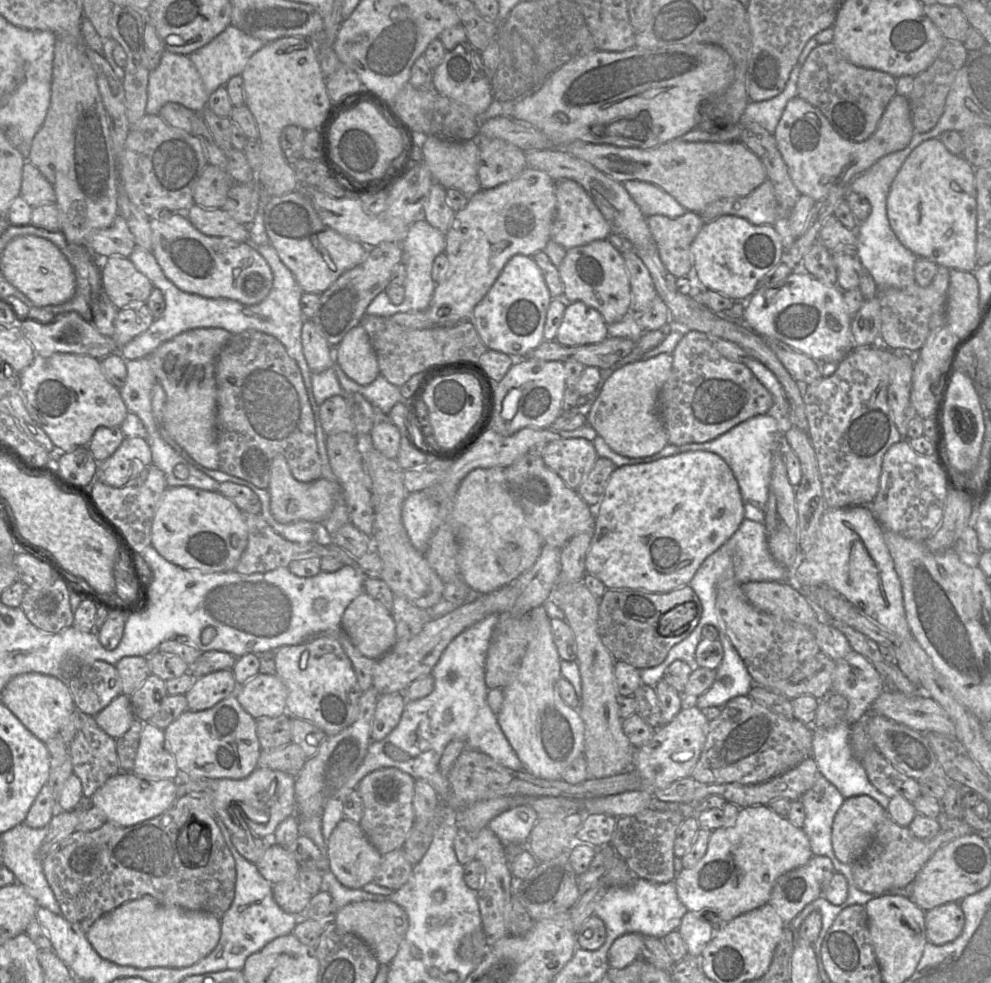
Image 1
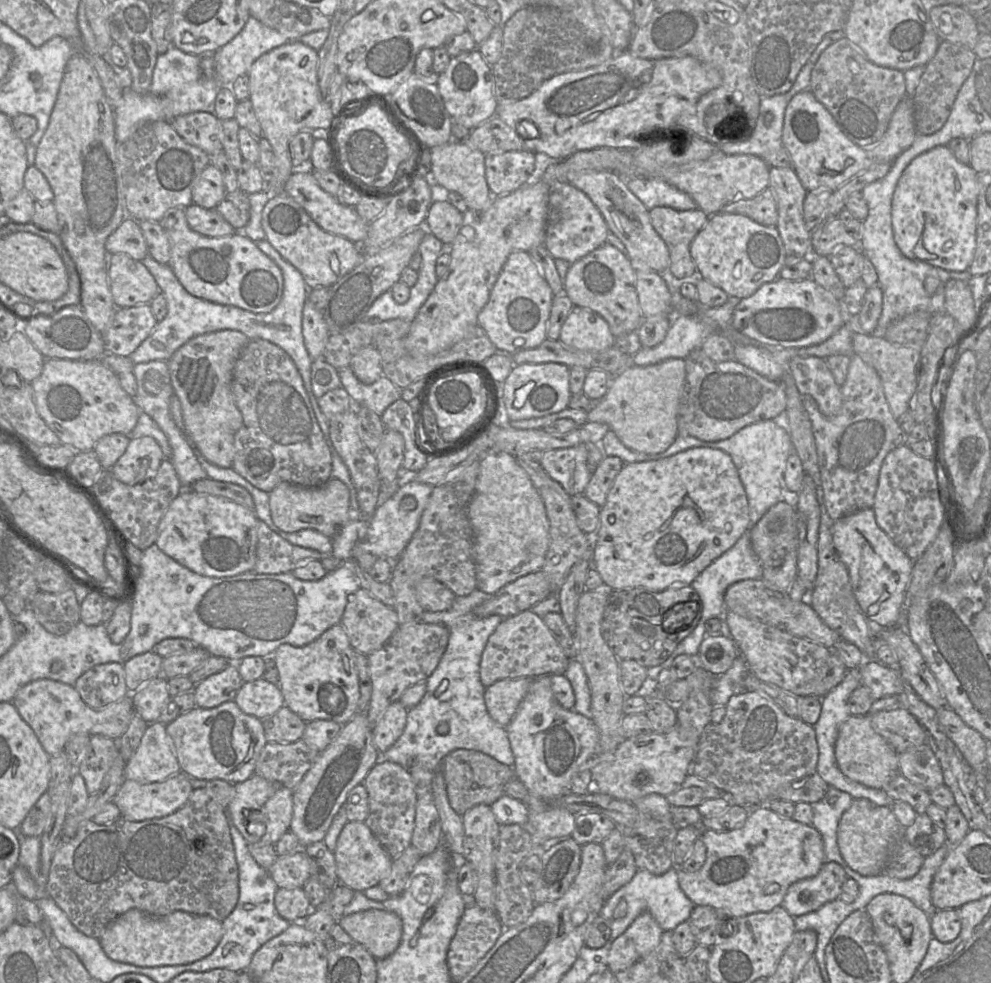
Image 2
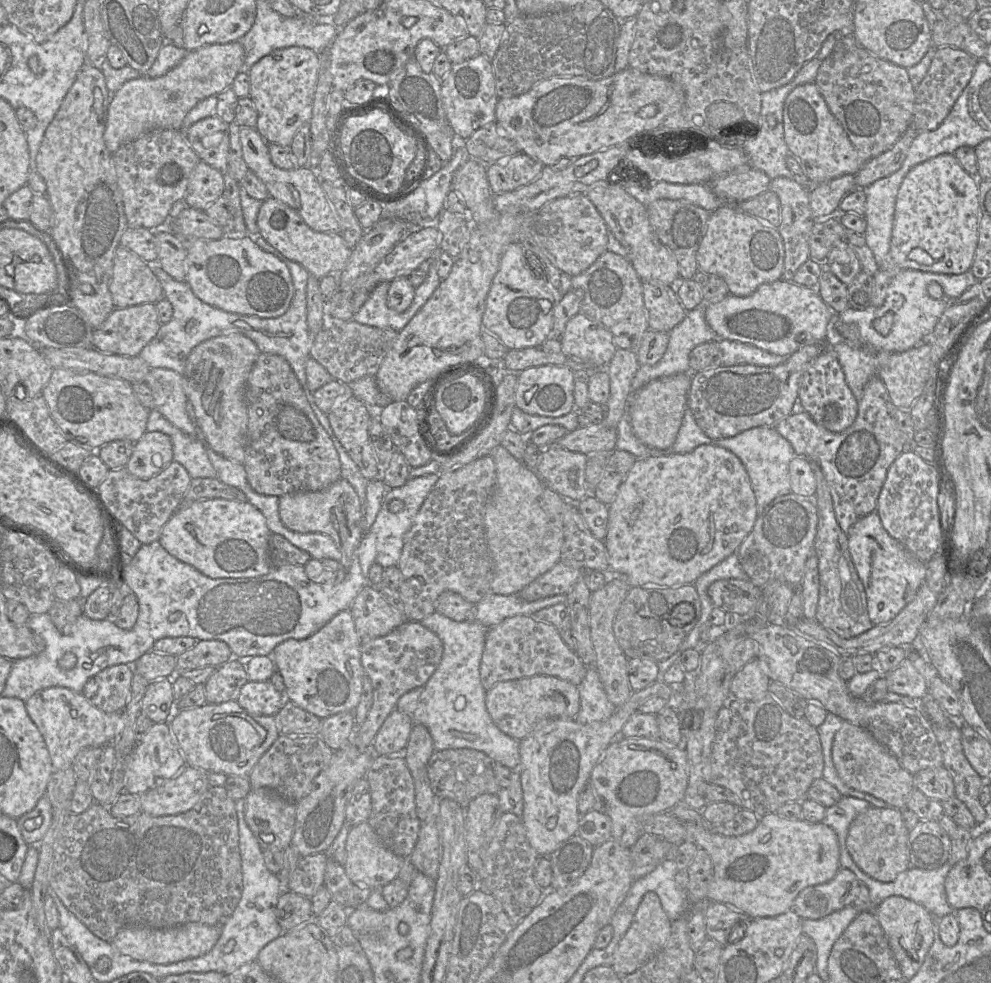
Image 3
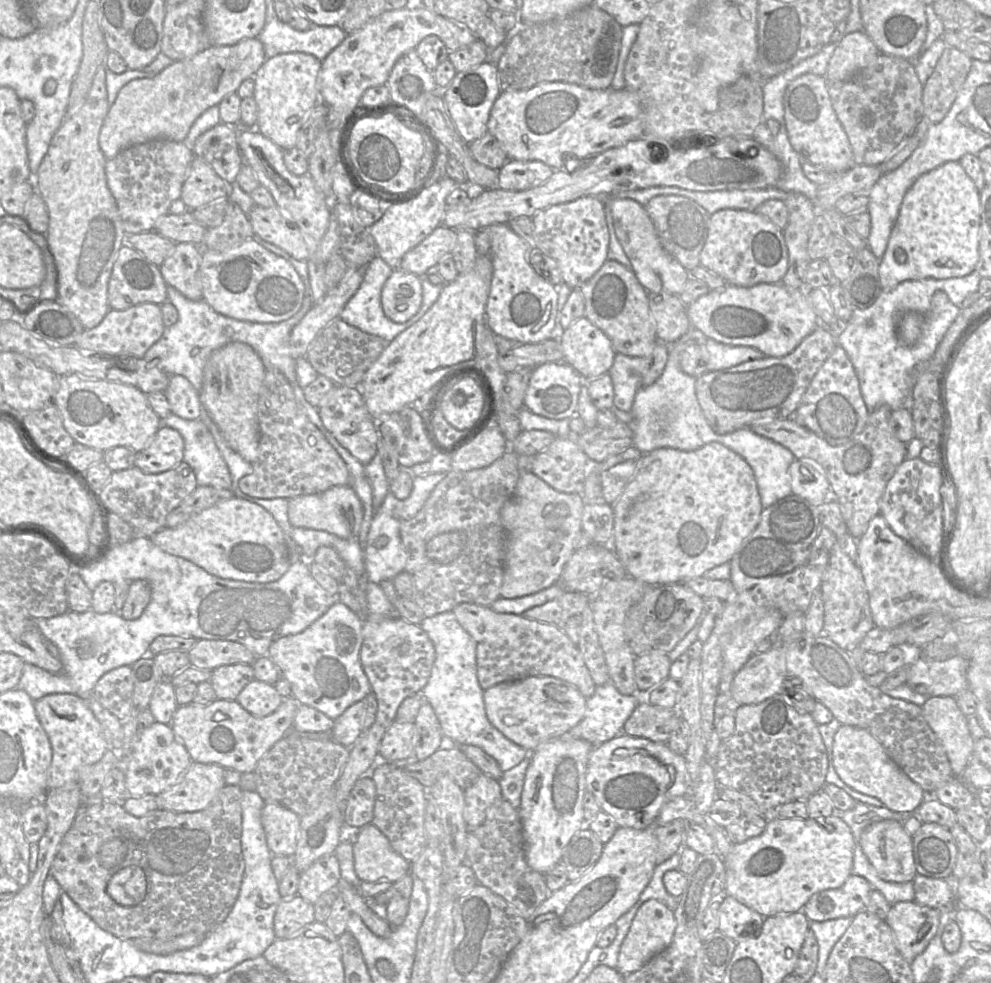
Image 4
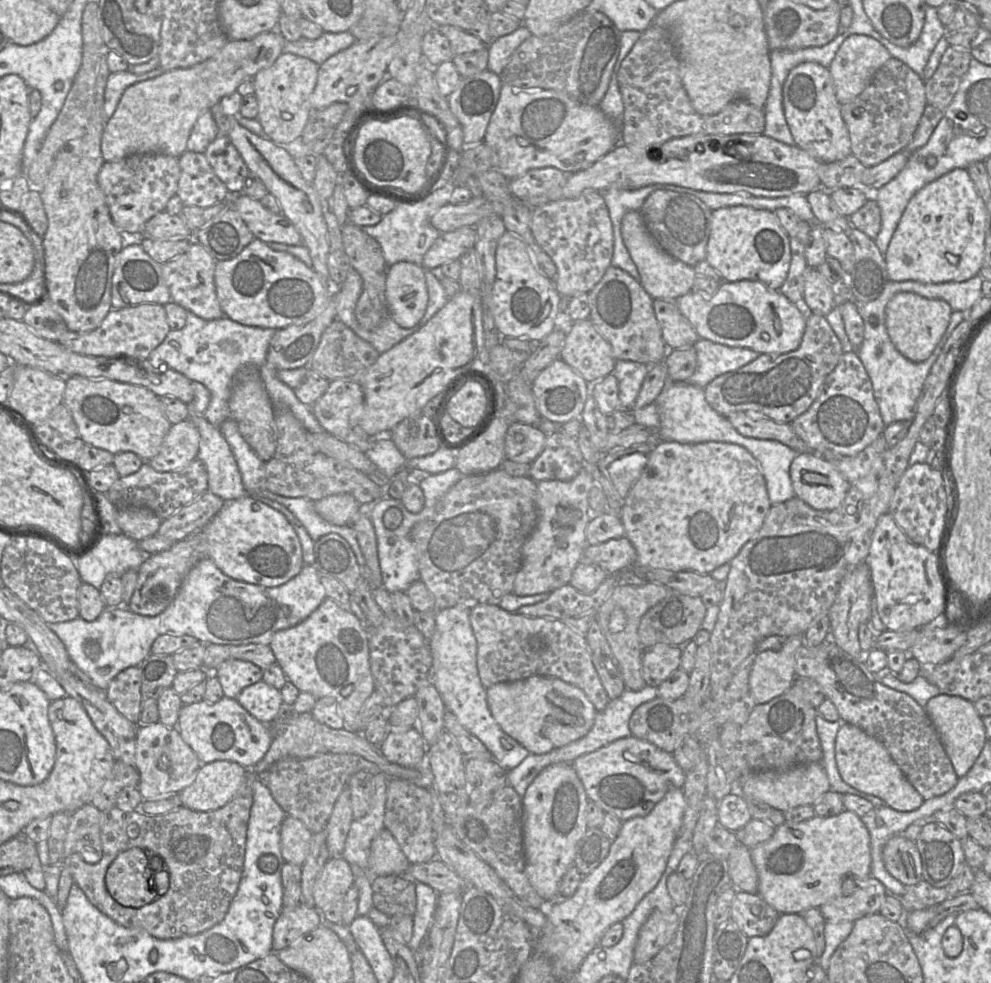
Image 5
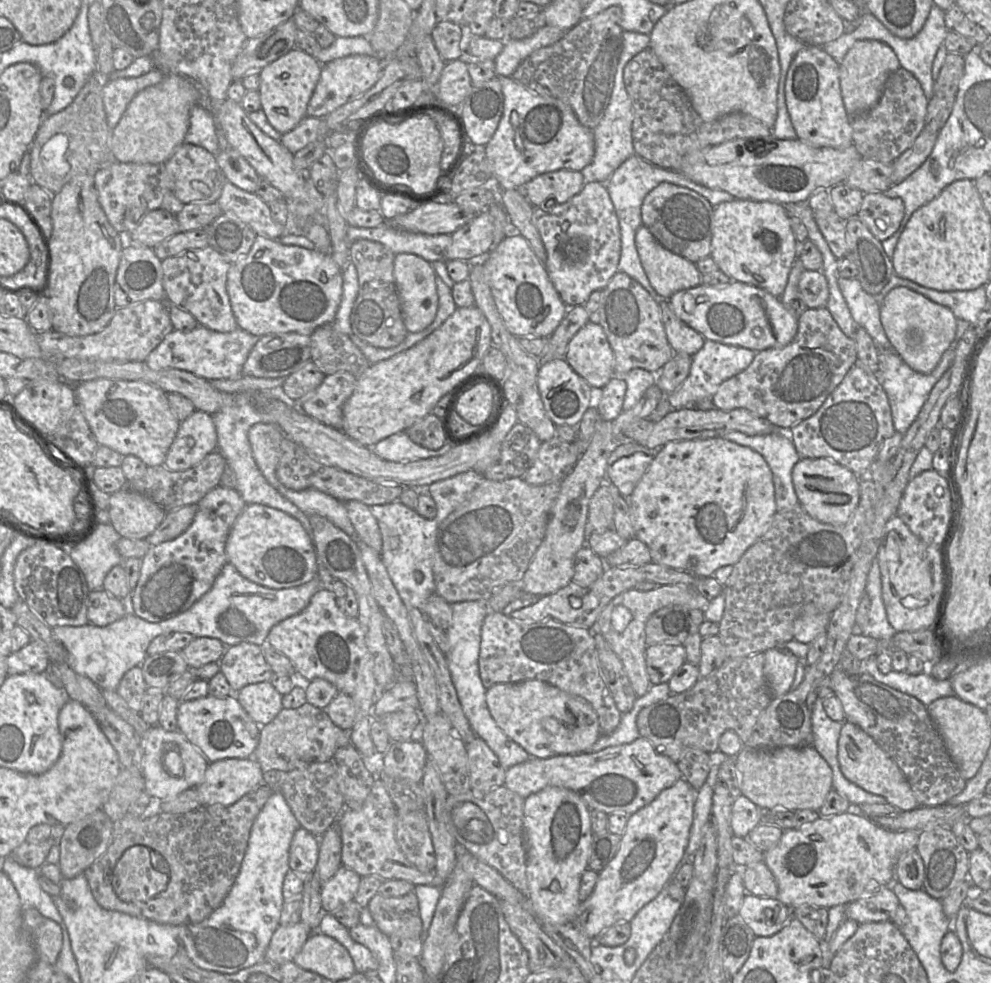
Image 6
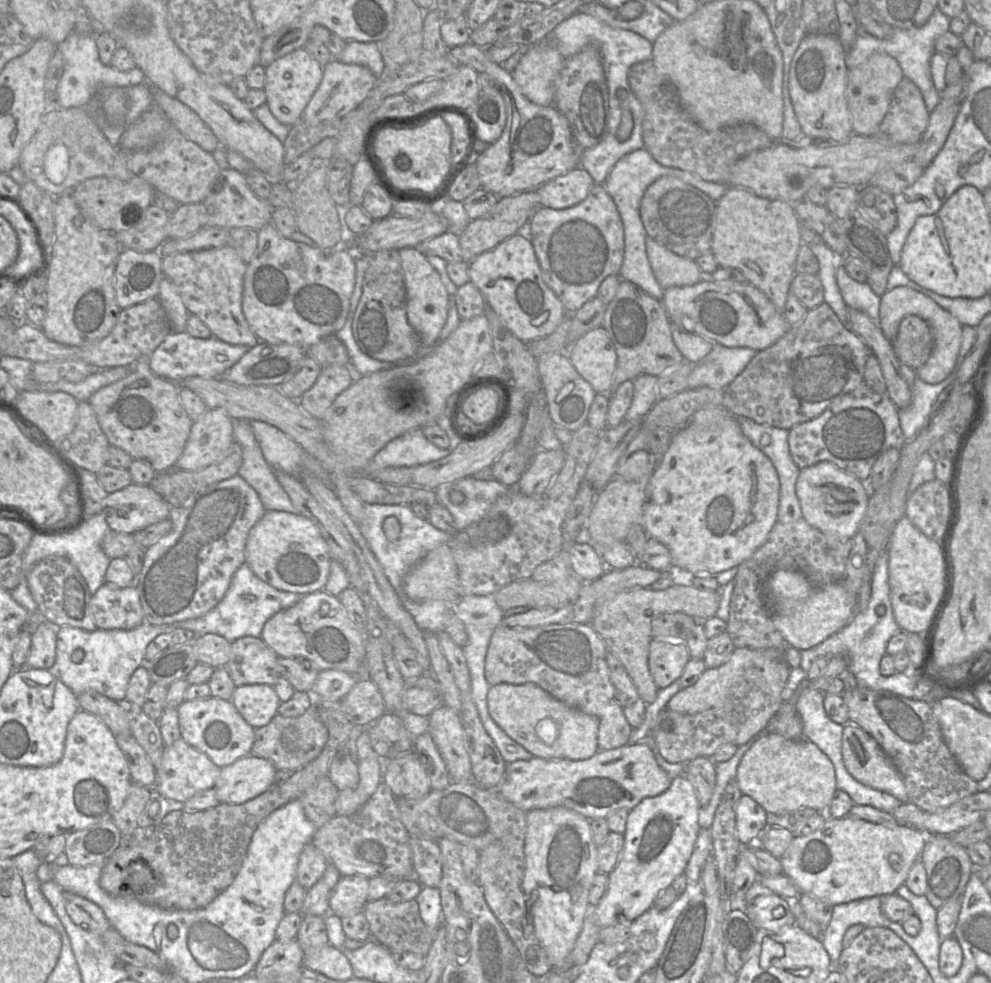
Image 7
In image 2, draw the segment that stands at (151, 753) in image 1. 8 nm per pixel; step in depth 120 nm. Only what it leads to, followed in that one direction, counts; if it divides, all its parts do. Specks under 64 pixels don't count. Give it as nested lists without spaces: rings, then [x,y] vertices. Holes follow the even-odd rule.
[[[158,721],[148,725],[140,745],[127,761],[125,779],[142,784],[162,782],[181,772],[166,725]]]

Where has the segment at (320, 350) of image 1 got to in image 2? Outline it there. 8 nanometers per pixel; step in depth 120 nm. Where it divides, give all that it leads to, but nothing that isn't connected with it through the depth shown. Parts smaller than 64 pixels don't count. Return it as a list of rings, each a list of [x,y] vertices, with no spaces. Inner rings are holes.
[[[308,300],[303,307],[302,334],[305,347],[312,360],[322,358],[330,334],[323,311],[316,310]]]

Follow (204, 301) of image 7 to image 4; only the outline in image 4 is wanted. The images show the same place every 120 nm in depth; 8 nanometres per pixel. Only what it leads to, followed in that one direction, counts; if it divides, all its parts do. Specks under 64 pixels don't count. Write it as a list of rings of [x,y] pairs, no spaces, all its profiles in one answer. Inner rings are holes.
[[[176,243],[174,251],[159,266],[166,284],[193,301],[203,299],[199,278],[202,249],[193,243]]]

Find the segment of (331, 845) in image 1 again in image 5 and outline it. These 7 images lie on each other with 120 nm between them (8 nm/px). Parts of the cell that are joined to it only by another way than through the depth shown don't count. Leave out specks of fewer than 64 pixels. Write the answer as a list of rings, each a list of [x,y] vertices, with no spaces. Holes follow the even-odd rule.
[[[382,829],[373,839],[368,872],[371,876],[404,875],[410,862],[388,829]]]

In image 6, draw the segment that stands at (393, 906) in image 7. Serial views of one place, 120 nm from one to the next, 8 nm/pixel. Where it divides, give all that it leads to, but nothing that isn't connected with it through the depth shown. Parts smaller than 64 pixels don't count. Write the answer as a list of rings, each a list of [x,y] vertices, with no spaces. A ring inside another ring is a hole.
[[[414,891],[398,897],[384,897],[377,893],[366,907],[373,924],[386,936],[421,939],[422,920]]]

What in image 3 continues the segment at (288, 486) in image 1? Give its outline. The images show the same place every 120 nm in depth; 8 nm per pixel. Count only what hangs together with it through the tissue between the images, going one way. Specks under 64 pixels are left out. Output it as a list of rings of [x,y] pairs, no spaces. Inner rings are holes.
[[[343,478],[320,491],[294,492],[279,497],[279,516],[282,523],[295,532],[317,532],[330,536],[341,553],[339,563],[346,572],[351,567],[354,552],[363,536],[360,507],[357,493]]]

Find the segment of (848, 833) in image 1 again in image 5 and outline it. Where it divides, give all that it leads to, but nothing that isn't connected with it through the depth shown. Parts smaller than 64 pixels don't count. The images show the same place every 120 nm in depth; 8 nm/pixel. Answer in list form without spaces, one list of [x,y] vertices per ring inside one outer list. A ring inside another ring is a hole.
[[[903,834],[892,836],[883,847],[886,870],[905,887],[913,887],[922,878],[922,862],[914,841]]]

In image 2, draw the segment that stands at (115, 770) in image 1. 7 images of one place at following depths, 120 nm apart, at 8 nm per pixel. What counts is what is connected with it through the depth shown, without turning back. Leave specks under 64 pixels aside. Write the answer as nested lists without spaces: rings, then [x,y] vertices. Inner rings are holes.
[[[102,735],[90,736],[89,756],[76,769],[85,781],[89,795],[100,789],[117,755],[117,740]]]

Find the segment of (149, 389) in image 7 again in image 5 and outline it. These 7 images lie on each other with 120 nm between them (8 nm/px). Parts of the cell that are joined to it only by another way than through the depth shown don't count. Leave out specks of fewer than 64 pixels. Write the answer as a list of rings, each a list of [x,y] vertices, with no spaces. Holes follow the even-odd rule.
[[[73,376],[66,381],[63,403],[70,410],[85,444],[113,455],[134,452],[144,461],[149,461],[159,452],[172,426],[160,398],[144,386]]]

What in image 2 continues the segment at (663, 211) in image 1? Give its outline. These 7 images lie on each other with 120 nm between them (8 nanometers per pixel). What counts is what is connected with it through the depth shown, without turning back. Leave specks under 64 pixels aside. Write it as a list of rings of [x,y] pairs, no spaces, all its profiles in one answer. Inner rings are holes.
[[[657,178],[626,179],[628,189],[651,210],[666,206],[676,210],[693,210],[698,208],[695,201],[685,192]]]

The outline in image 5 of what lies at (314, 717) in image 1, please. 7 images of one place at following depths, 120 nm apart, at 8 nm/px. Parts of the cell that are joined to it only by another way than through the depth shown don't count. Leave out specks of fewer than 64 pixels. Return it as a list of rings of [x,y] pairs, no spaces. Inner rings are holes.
[[[326,597],[305,620],[294,627],[276,632],[269,646],[287,680],[299,691],[309,692],[316,699],[325,696],[333,697],[344,720],[344,728],[353,732],[363,731],[359,730],[359,711],[376,689],[376,685],[369,664],[368,630],[348,608]]]

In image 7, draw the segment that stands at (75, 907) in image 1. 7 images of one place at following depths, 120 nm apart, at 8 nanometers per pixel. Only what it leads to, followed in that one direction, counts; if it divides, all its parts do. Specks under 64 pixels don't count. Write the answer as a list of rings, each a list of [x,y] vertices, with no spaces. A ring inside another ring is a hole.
[[[316,699],[315,706],[318,712],[318,716],[320,720],[324,723],[324,725],[328,729],[328,739],[321,750],[320,754],[307,763],[302,768],[292,772],[291,776],[287,778],[286,780],[282,782],[274,783],[270,788],[268,788],[265,792],[258,795],[257,797],[248,800],[245,803],[242,804],[227,804],[227,803],[219,803],[216,807],[210,808],[207,810],[173,810],[169,813],[167,813],[161,820],[153,825],[152,828],[140,828],[138,827],[136,831],[132,835],[128,836],[121,836],[120,844],[118,848],[111,854],[111,856],[105,861],[104,866],[102,868],[101,876],[100,876],[100,887],[110,896],[112,897],[124,897],[124,896],[134,896],[136,897],[140,902],[156,906],[162,909],[166,910],[185,910],[185,911],[193,911],[197,909],[202,909],[209,905],[220,893],[222,893],[226,888],[228,888],[231,883],[234,881],[236,875],[238,874],[242,862],[244,860],[244,857],[246,855],[248,845],[250,843],[251,837],[255,829],[257,828],[258,824],[267,817],[271,812],[276,810],[277,808],[285,805],[291,800],[299,799],[299,797],[310,787],[312,787],[315,783],[317,783],[321,778],[328,775],[329,771],[329,764],[334,757],[335,753],[337,752],[337,749],[344,743],[350,736],[354,735],[357,731],[357,728],[348,720],[346,717],[342,705],[341,700],[340,701],[330,701],[325,699]],[[138,859],[144,860],[147,865],[152,870],[153,876],[152,878],[156,880],[157,885],[156,886],[147,886],[144,891],[141,893],[134,893],[130,887],[127,885],[124,877],[124,869],[133,861],[136,861]]]

